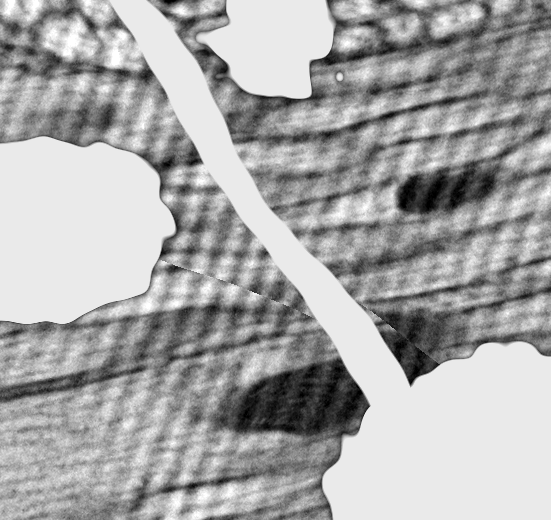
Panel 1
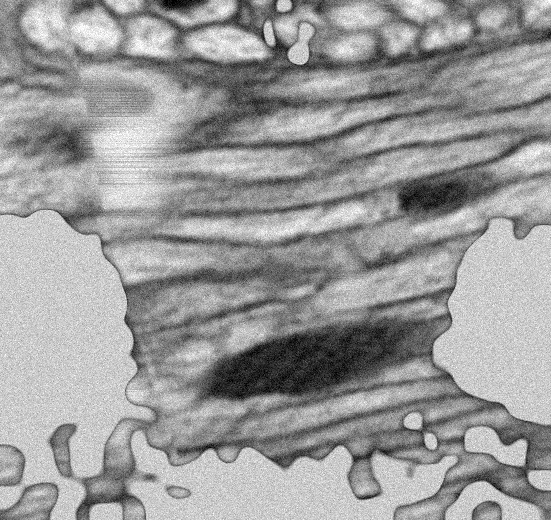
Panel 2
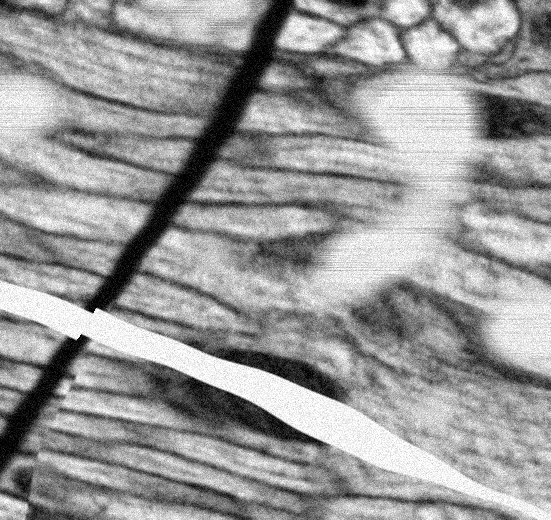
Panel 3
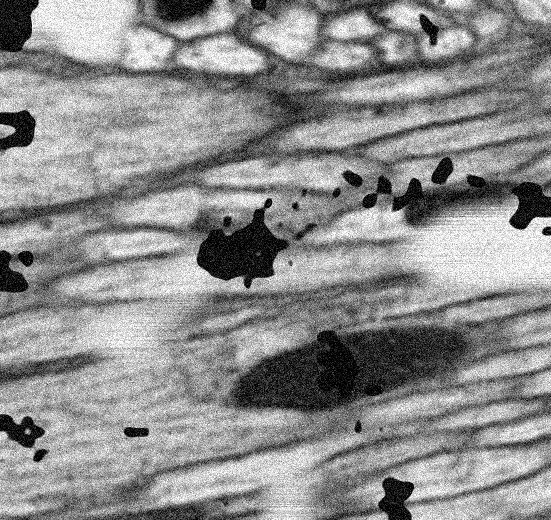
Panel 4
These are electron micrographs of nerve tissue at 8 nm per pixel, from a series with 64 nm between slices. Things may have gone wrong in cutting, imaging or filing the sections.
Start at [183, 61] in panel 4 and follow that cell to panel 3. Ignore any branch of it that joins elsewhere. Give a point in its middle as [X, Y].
[299, 34]

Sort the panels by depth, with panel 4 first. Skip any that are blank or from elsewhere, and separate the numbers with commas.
4, 1, 2, 3

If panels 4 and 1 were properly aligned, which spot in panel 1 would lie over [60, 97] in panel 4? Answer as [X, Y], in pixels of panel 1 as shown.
[35, 93]

